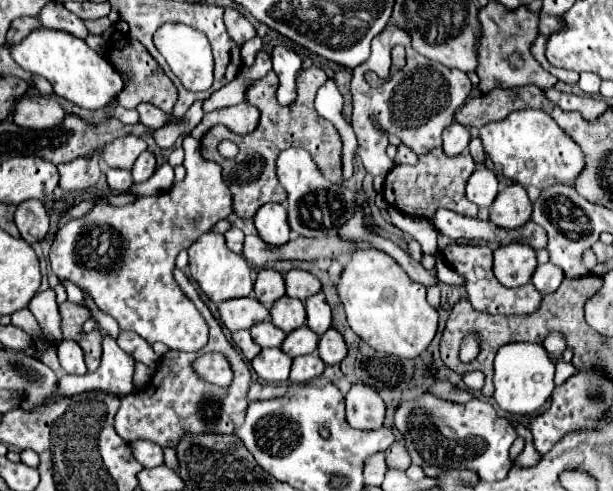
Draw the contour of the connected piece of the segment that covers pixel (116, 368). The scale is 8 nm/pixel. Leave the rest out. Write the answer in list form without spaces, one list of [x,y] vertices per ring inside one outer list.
[[[103,334],[103,358],[101,366],[93,374],[85,376],[59,376],[59,394],[73,396],[87,390],[103,390],[115,396],[125,396],[133,390],[135,360],[127,356],[109,334]]]

